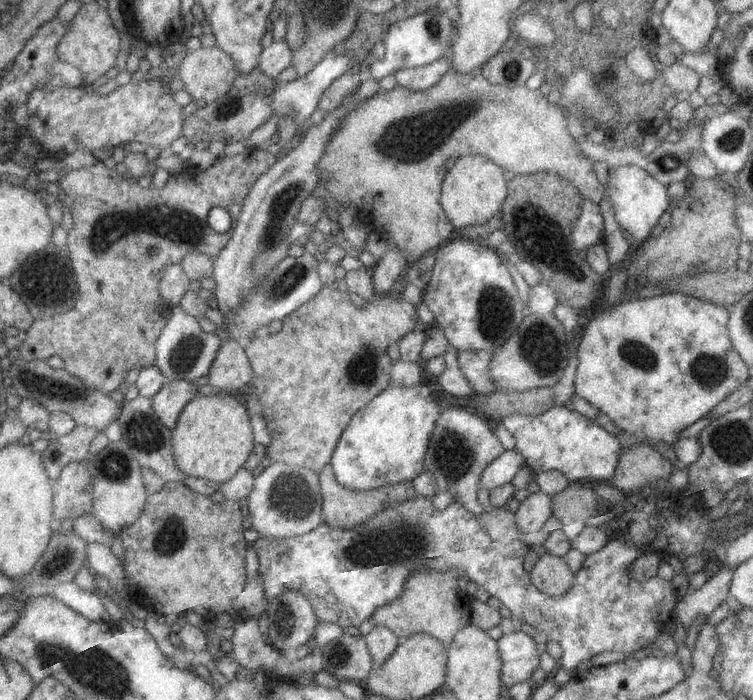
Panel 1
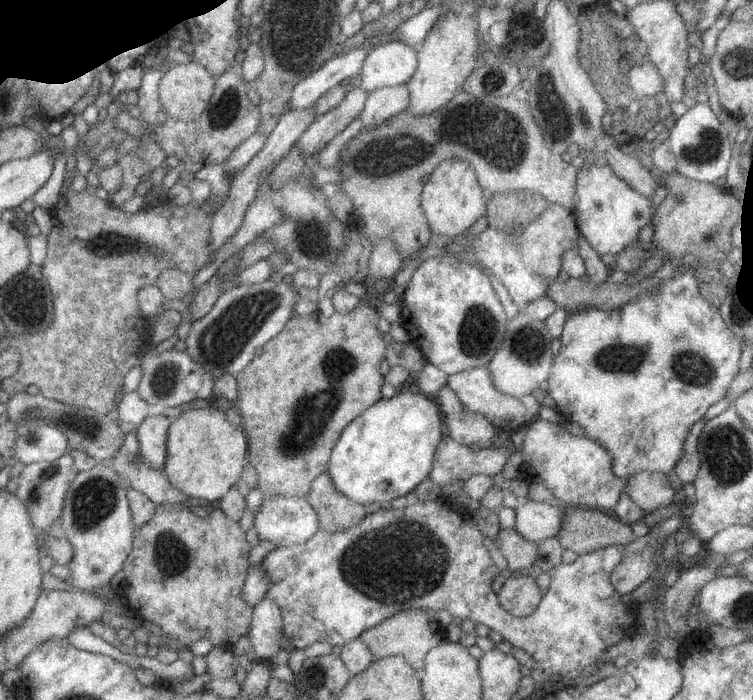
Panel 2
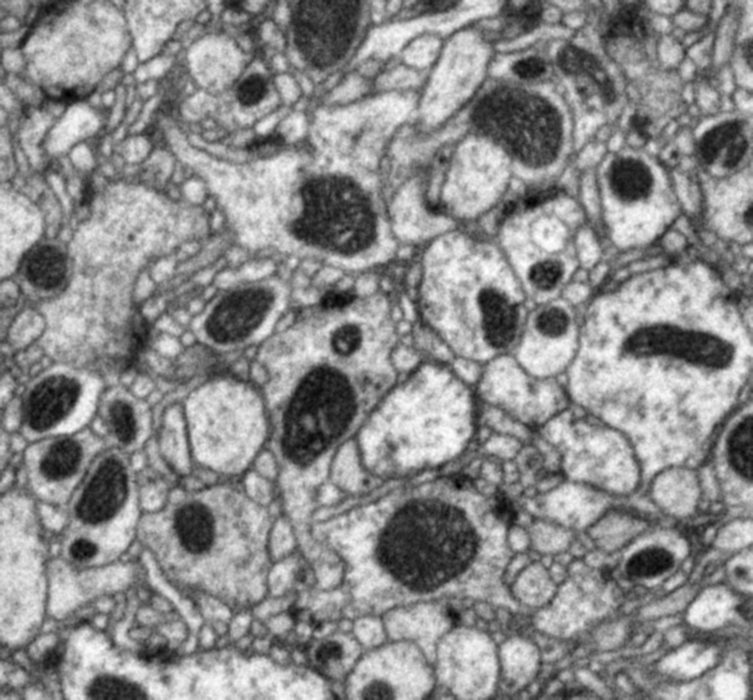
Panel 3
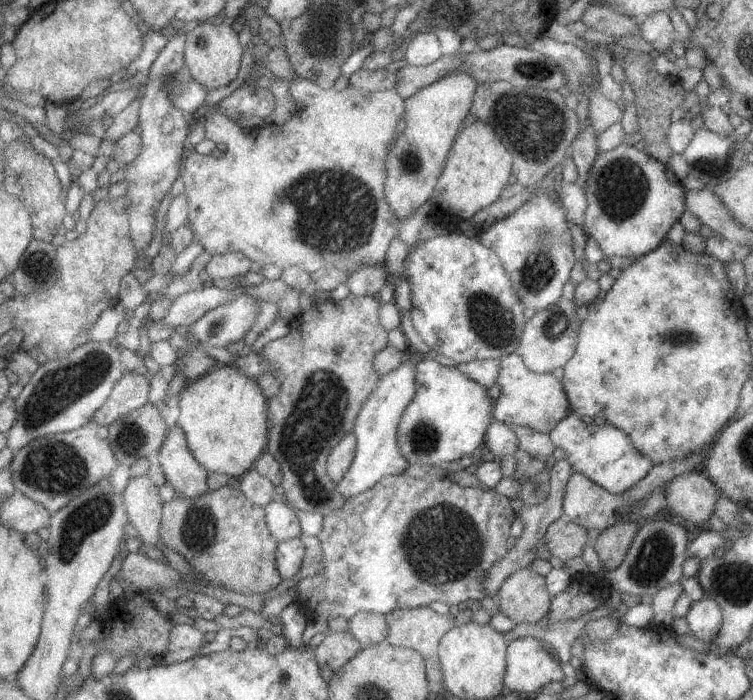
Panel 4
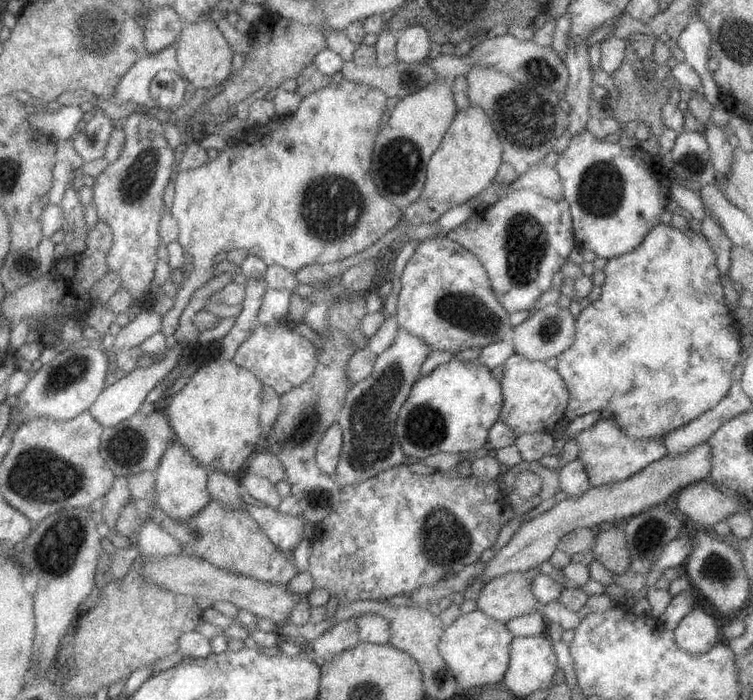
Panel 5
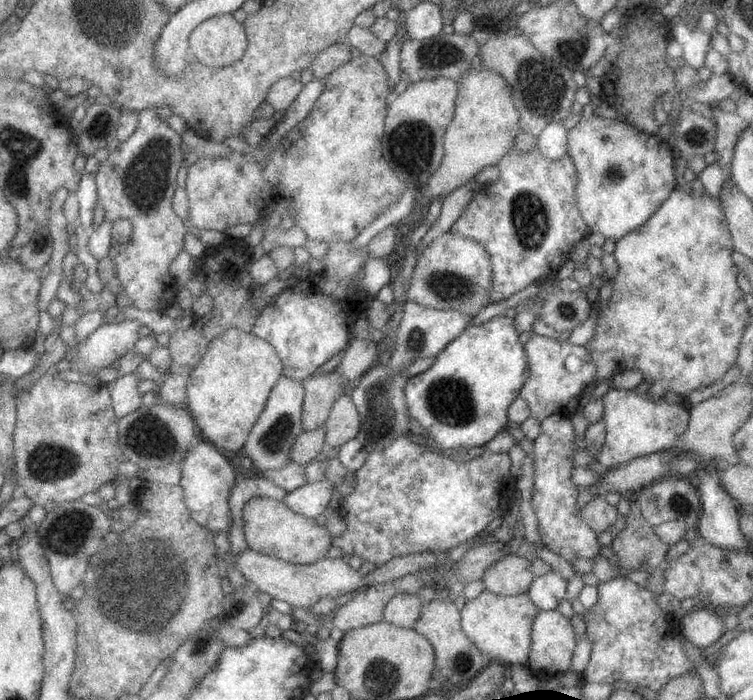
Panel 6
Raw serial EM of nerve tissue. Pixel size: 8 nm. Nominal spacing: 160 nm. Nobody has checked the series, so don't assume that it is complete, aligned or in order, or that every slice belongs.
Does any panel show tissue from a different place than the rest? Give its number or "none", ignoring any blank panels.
none

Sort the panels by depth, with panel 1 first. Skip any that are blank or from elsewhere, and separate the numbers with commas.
1, 2, 3, 4, 5, 6

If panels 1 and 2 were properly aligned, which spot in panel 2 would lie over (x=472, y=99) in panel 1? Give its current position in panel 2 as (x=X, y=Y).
(x=451, y=113)

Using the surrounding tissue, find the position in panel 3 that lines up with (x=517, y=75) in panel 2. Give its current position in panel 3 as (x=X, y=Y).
(x=549, y=60)

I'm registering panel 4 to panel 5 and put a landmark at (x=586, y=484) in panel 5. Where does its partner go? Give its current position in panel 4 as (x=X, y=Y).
(x=592, y=490)

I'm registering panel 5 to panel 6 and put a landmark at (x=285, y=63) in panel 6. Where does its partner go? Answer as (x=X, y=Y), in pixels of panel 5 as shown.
(x=271, y=85)

